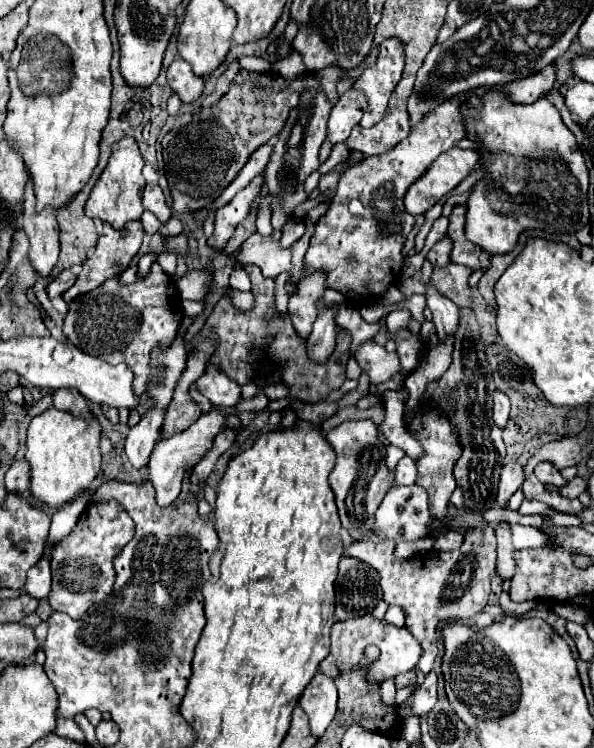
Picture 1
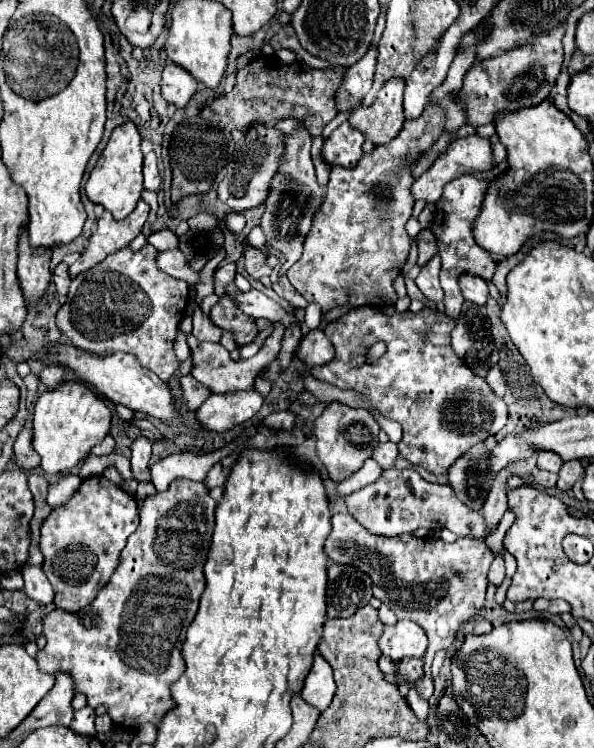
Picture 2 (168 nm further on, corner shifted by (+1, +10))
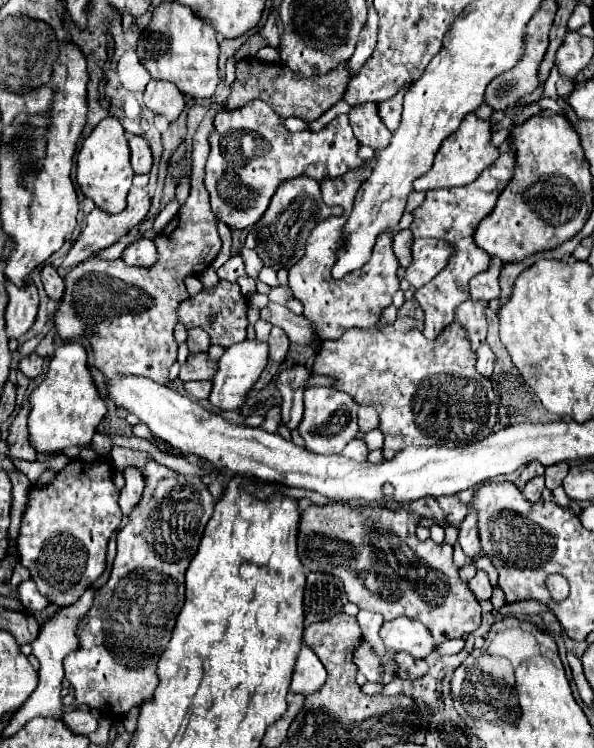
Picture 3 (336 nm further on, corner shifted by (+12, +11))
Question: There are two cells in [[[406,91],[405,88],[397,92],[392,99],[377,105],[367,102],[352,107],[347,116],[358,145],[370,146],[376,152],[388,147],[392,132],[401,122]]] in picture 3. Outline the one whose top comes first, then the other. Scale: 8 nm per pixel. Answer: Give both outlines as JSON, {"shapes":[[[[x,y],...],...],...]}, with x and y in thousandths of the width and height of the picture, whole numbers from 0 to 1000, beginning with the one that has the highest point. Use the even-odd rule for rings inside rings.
{"shapes":[[[[685,119],[668,123],[657,134],[635,139],[635,150],[640,160],[645,160],[646,168],[663,176],[675,163],[675,152],[678,146],[678,132]]],[[[618,136],[596,142],[584,155],[603,194],[623,195],[633,203],[653,197],[660,176],[640,160],[633,139]]]]}

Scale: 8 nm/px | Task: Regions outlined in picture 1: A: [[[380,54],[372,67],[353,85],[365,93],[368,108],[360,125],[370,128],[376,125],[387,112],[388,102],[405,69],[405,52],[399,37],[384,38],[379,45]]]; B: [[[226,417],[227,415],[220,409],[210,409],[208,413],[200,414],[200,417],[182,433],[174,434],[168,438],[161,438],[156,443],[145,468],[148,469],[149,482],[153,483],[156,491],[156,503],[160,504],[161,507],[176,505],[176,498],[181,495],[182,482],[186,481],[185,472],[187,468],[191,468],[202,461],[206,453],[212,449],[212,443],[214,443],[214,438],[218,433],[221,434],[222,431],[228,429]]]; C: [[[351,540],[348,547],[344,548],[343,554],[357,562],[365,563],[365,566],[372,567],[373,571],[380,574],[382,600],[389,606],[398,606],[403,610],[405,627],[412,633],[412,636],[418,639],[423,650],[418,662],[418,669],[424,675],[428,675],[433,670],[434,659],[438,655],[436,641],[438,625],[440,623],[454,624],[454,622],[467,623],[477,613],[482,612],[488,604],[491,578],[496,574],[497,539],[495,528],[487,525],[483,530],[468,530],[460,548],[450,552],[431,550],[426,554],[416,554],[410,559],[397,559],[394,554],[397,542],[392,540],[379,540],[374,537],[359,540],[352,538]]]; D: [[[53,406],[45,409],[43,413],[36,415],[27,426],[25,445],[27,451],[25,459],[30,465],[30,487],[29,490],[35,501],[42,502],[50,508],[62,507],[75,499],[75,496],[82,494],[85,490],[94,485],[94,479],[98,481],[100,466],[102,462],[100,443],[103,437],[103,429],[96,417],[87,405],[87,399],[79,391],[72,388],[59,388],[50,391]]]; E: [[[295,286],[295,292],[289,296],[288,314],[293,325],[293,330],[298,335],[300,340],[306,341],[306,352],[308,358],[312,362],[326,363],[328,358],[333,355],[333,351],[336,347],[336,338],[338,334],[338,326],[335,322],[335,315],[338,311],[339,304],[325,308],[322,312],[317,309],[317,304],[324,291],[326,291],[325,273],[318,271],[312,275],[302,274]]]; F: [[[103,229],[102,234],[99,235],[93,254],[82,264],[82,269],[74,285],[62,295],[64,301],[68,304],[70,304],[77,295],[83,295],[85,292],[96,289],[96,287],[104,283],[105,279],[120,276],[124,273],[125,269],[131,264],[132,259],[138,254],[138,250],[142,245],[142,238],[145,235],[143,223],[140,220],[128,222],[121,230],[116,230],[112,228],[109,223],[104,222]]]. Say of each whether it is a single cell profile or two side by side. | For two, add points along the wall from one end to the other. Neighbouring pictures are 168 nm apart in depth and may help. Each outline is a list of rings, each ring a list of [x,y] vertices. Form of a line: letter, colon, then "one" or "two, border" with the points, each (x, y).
A: one
B: one
C: one
D: two, border (54, 407), (67, 410), (86, 419), (93, 417)
E: two, border (319, 312), (312, 326), (305, 340)
F: one

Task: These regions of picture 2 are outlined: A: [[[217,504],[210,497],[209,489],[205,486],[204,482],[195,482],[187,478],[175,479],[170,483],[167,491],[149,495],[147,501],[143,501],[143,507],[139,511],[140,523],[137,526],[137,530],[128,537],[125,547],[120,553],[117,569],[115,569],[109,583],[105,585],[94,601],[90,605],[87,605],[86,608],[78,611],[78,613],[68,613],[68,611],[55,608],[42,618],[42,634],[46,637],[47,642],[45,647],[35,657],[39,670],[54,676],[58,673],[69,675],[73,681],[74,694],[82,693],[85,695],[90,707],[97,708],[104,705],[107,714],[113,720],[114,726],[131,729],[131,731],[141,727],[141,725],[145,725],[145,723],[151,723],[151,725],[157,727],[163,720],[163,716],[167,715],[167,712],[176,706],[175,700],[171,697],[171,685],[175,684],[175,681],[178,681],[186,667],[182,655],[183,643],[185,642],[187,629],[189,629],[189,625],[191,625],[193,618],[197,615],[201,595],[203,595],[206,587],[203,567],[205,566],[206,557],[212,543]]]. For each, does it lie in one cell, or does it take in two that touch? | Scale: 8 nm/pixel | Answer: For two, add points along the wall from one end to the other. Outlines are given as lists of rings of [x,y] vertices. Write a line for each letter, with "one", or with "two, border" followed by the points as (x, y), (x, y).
A: one

